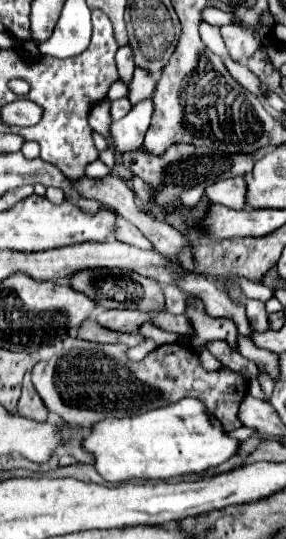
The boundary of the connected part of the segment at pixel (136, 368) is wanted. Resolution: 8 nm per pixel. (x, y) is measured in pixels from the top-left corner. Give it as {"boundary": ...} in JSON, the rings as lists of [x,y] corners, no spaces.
{"boundary":[[[67,337],[51,359],[39,361],[33,367],[33,385],[51,413],[65,423],[75,423],[85,429],[91,429],[93,421],[105,417],[139,415],[183,397],[195,397],[201,399],[205,407],[209,405],[209,413],[221,421],[225,431],[239,427],[237,411],[249,389],[249,381],[243,375],[231,369],[205,371],[199,363],[199,355],[179,343],[157,347],[139,363],[129,361],[125,349],[125,345],[95,345]]]}

